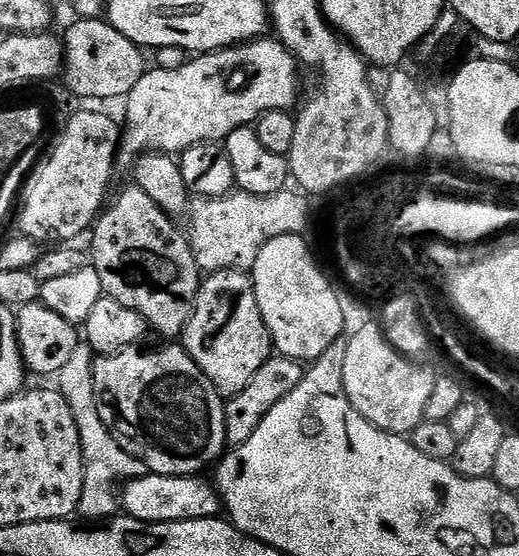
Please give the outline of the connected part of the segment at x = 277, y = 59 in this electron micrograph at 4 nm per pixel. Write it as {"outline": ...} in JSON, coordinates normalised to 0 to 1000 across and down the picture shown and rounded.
{"outline":[[[524,65],[493,68],[487,76],[466,76],[459,83],[437,83],[434,90],[412,90],[407,97],[387,97],[356,110],[351,122],[287,124],[274,137],[274,144],[258,151],[237,185],[241,205],[227,264],[229,297],[252,300],[274,277],[347,281],[385,255],[430,257],[443,245],[443,237],[462,227],[486,227],[513,201],[561,200],[578,169],[576,131],[580,128],[568,101]]]}

